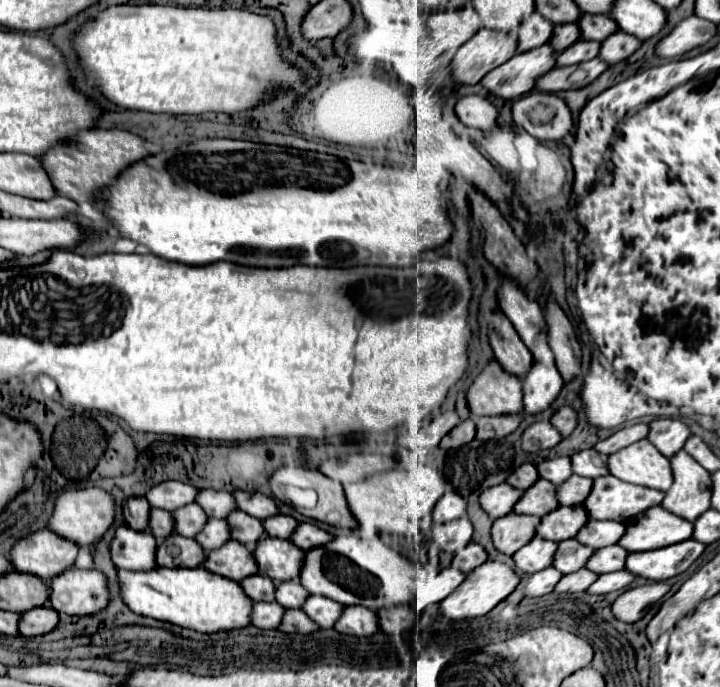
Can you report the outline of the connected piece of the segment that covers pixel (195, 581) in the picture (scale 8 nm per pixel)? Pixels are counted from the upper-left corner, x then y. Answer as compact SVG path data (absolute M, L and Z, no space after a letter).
M157 567L151 571L117 569L117 579L123 603L137 615L153 617L201 633L229 631L249 625L251 601L243 593L241 585L221 575L209 573L203 567L195 569Z

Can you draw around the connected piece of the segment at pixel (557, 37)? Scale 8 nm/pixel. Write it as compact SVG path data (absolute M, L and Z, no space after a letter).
M567 23L567 25L555 25L555 33L551 35L551 47L555 51L561 51L565 47L569 47L571 43L575 43L579 39L579 27L575 23Z

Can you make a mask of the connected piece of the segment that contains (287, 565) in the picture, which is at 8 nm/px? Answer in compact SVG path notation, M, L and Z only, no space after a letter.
M261 537L253 549L259 573L267 573L273 581L289 581L299 575L303 551L289 539Z

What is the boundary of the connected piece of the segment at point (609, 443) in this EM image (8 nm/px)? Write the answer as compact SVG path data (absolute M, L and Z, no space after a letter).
M645 423L627 425L627 427L619 429L619 431L615 431L611 437L595 443L593 449L599 451L599 453L609 455L609 453L615 453L615 451L619 451L619 449L623 449L623 447L639 441L639 439L645 439L647 437L647 431L649 431L649 427Z

